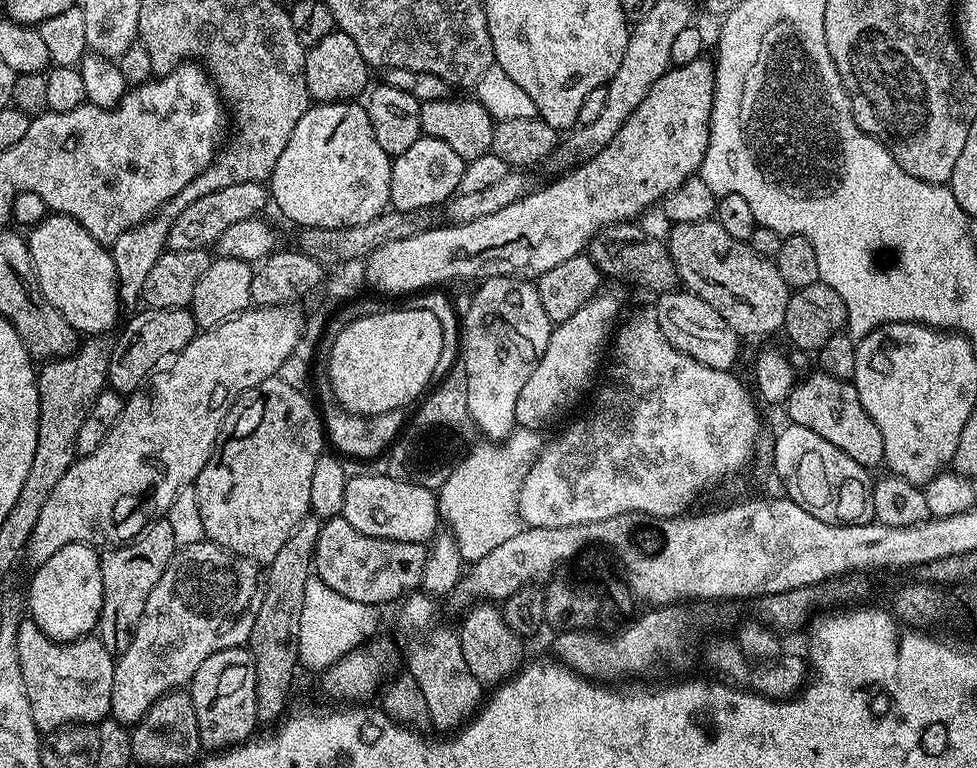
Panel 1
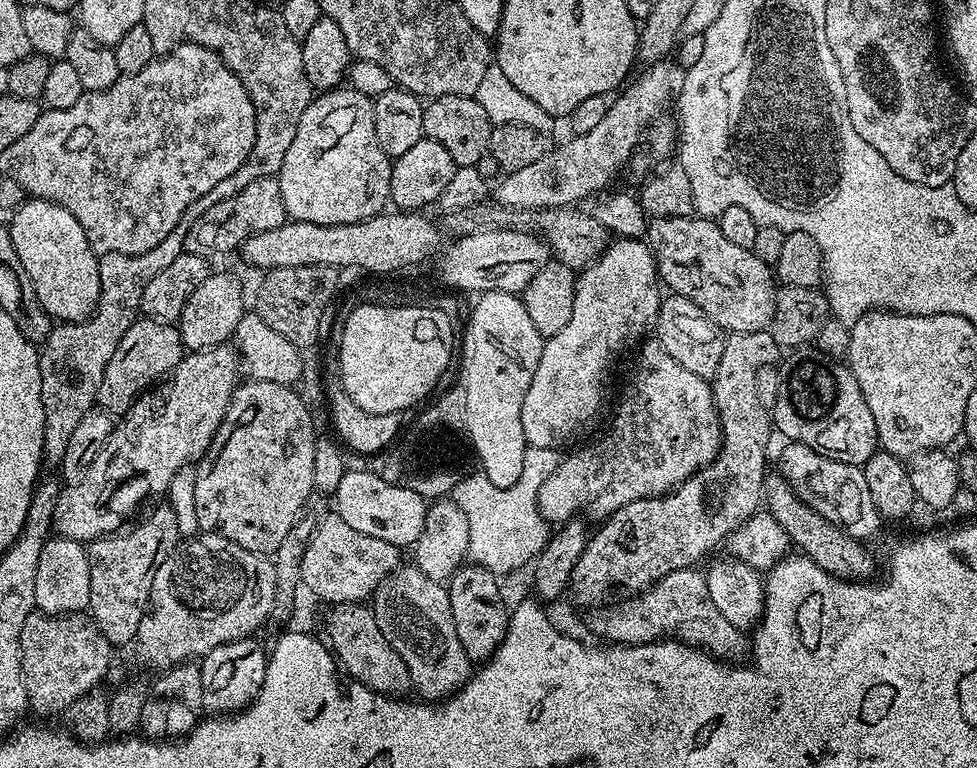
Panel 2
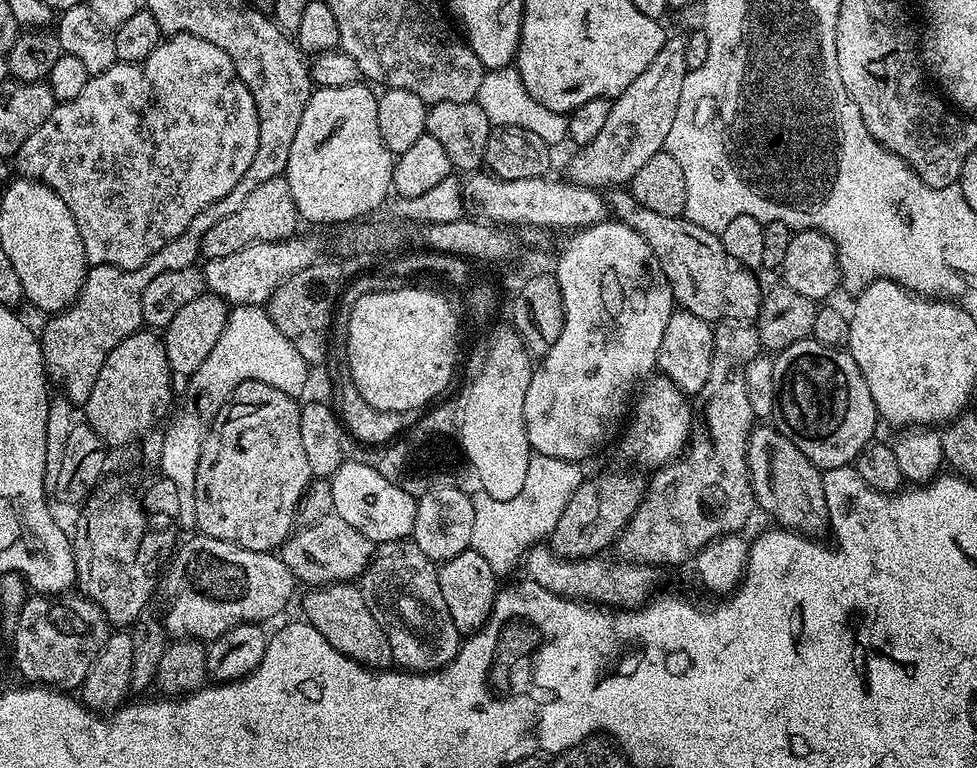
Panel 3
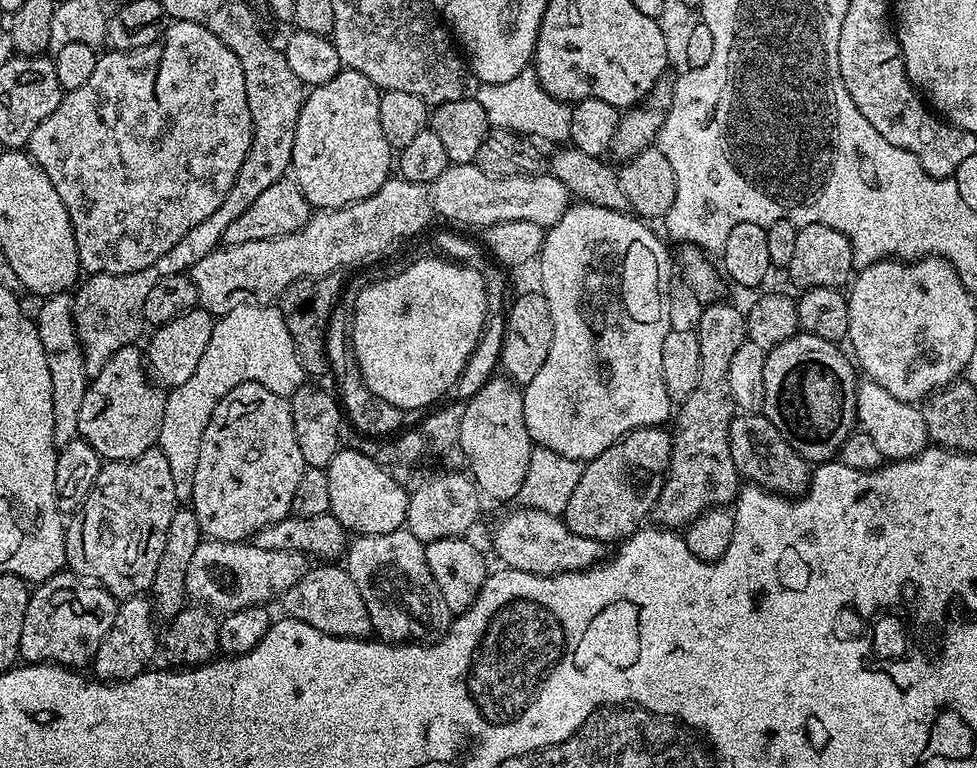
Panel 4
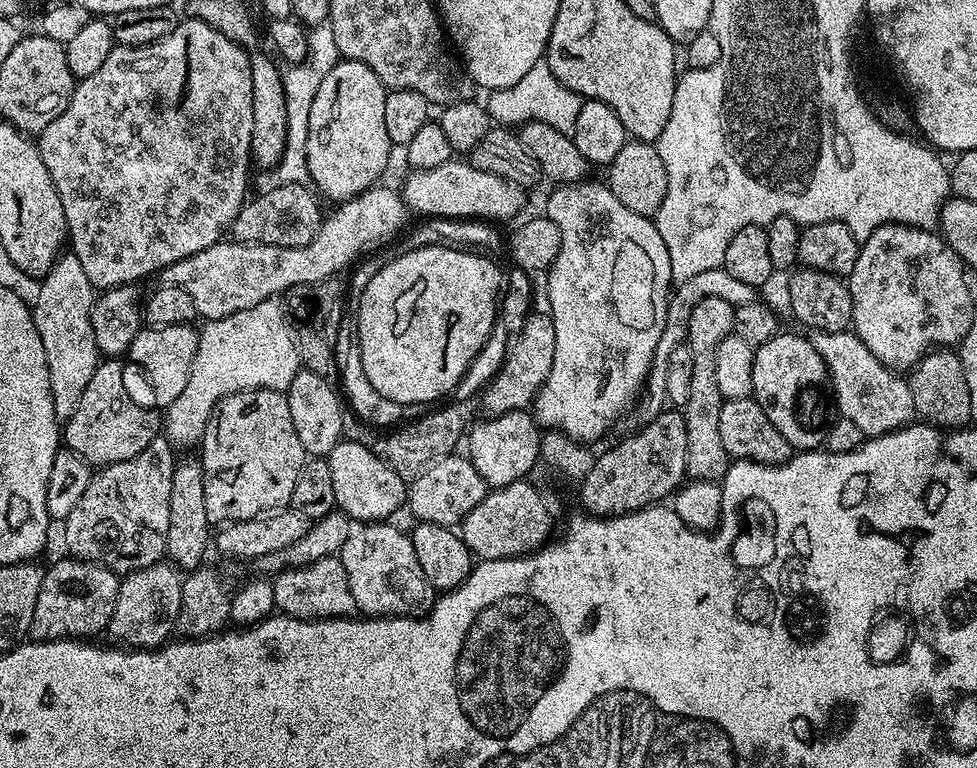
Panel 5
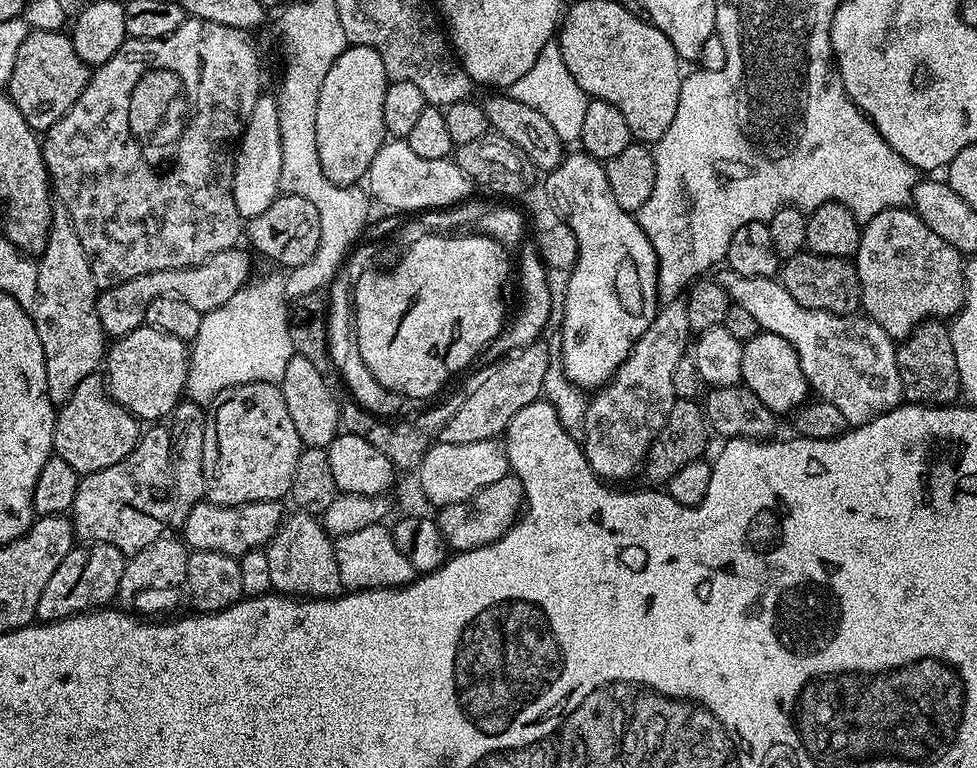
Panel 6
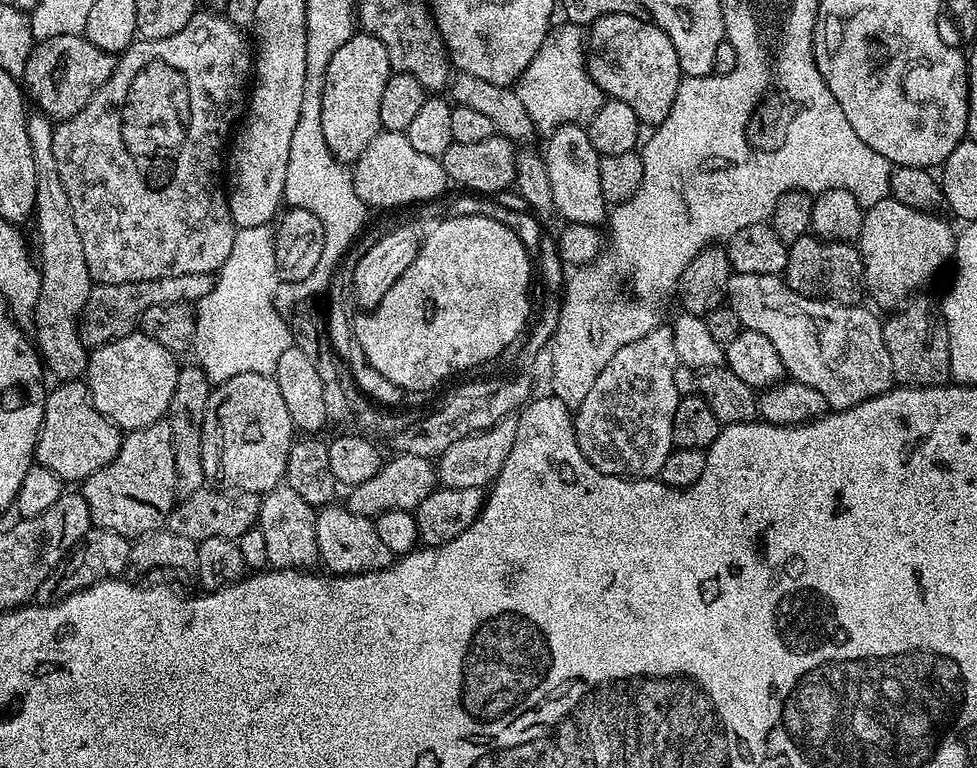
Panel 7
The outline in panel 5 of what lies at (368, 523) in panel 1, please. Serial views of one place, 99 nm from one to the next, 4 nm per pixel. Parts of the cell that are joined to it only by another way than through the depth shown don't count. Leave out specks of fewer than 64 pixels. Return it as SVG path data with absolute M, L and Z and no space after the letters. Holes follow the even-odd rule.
M341 439L340 444L334 446L334 450L330 450L330 454L326 457L334 481L336 507L353 522L387 521L405 503L406 482L398 478L398 474L394 474L394 470L390 470L390 466L386 466L386 462L382 462L382 458L378 458L367 443L359 444L356 440L348 439Z

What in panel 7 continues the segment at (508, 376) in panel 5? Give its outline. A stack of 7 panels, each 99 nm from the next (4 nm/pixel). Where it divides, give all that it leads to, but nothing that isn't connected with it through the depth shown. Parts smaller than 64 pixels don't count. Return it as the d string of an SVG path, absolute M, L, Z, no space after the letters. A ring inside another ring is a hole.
M476 380L473 384L464 384L441 408L433 410L429 416L424 416L415 423L409 422L400 432L396 432L390 438L392 452L402 456L417 456L435 461L454 442L462 442L462 438L473 436L475 432L485 432L488 428L493 428L502 418L519 413L520 409L528 403L533 395L532 384L528 380Z

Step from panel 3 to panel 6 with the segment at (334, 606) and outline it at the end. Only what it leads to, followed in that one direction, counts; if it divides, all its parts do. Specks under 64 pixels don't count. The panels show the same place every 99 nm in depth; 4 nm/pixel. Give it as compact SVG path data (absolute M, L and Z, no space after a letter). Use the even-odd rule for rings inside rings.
M299 510L285 515L280 529L267 545L270 562L270 582L277 593L297 598L327 598L342 592L338 574L338 558L333 537L324 530L323 523L313 513Z

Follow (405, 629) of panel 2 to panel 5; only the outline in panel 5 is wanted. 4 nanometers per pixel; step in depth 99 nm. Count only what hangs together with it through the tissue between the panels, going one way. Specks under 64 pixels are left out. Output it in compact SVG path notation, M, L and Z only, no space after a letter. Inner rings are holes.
M368 522L357 527L346 538L346 542L340 548L338 559L346 570L346 578L350 582L350 594L354 594L354 602L357 609L365 617L377 616L414 616L428 615L438 599L438 590L426 578L426 573L418 562L418 554L414 554L414 542L407 531L395 528L392 522Z

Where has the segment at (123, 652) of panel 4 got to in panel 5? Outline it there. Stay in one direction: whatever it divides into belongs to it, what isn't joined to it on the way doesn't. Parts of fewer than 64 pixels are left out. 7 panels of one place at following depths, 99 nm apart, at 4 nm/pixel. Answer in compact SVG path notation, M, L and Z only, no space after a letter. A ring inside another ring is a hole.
M168 562L151 564L137 572L129 572L120 581L118 602L110 618L106 632L112 635L117 645L127 646L132 650L151 650L169 643L174 632L174 625L182 606L182 572Z

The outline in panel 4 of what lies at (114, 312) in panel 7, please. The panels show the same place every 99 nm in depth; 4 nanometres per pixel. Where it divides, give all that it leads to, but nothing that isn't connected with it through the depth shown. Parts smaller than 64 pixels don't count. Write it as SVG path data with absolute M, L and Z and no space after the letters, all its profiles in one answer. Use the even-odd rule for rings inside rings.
M389 178L374 194L370 194L370 198L362 198L341 208L313 211L306 226L302 226L294 234L221 246L206 254L206 258L202 258L198 266L190 269L192 281L198 290L199 307L206 309L213 318L219 318L230 314L230 310L238 310L238 306L271 305L279 301L282 293L295 280L304 280L308 276L331 276L339 273L339 268L360 268L363 264L378 263L399 244L414 239L431 220L434 220L434 209L429 185L415 184L403 178Z

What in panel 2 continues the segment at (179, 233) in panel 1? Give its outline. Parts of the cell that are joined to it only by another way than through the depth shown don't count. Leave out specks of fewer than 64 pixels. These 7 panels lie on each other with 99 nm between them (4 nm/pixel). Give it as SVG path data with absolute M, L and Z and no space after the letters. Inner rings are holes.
M276 176L254 178L250 186L238 190L230 198L216 200L210 210L206 210L190 226L184 239L184 251L215 258L219 252L235 253L240 245L262 230L274 230L286 222L288 211L282 202L282 186Z

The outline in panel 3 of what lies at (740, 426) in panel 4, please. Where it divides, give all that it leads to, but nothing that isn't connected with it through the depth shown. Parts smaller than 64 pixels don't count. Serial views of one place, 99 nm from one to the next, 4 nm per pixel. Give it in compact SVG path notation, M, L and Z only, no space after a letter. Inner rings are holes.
M774 426L753 427L747 442L747 468L751 476L752 493L759 511L768 514L781 529L799 532L800 535L821 535L829 527L829 512L824 492L823 471L812 462L785 435Z

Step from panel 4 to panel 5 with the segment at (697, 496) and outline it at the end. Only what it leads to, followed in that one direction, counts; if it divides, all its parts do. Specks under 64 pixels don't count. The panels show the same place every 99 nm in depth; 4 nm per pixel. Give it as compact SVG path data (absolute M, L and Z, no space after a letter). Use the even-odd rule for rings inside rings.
M702 298L702 302L698 302L694 310L690 310L690 318L686 325L686 347L694 358L694 374L690 378L690 398L686 398L682 411L688 443L687 475L694 480L720 482L728 473L730 457L723 449L721 435L718 432L719 410L725 399L721 396L718 382L714 378L714 358L719 344L733 335L735 313L736 305L726 298Z

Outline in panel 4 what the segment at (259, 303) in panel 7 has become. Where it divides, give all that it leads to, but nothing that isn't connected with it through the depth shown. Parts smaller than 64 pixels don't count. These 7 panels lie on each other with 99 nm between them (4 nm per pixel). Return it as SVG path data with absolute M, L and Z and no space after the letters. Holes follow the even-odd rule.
M263 304L238 306L238 310L230 310L230 314L219 317L214 334L210 334L210 343L206 345L206 354L202 354L198 361L198 370L194 370L182 386L171 389L164 398L166 410L158 447L162 454L166 454L166 463L170 465L170 478L174 478L177 501L188 502L192 499L202 434L218 402L222 402L234 386L242 382L264 384L266 390L274 390L274 394L291 398L305 380L306 373L296 352L294 338L290 338L290 330L286 330L279 307Z

